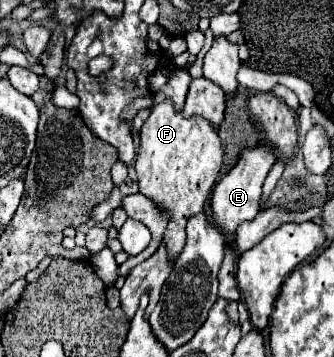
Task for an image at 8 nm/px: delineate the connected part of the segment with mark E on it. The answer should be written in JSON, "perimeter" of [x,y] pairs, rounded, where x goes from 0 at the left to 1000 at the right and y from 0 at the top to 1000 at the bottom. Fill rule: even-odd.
{"perimeter":[[[769,409],[751,420],[728,420],[716,437],[716,454],[704,471],[644,521],[638,549],[632,549],[632,616],[680,667],[704,667],[704,644],[716,639],[722,622],[757,616],[775,594],[775,555],[781,555],[781,527],[787,510],[823,459],[823,431],[799,409]]]}

